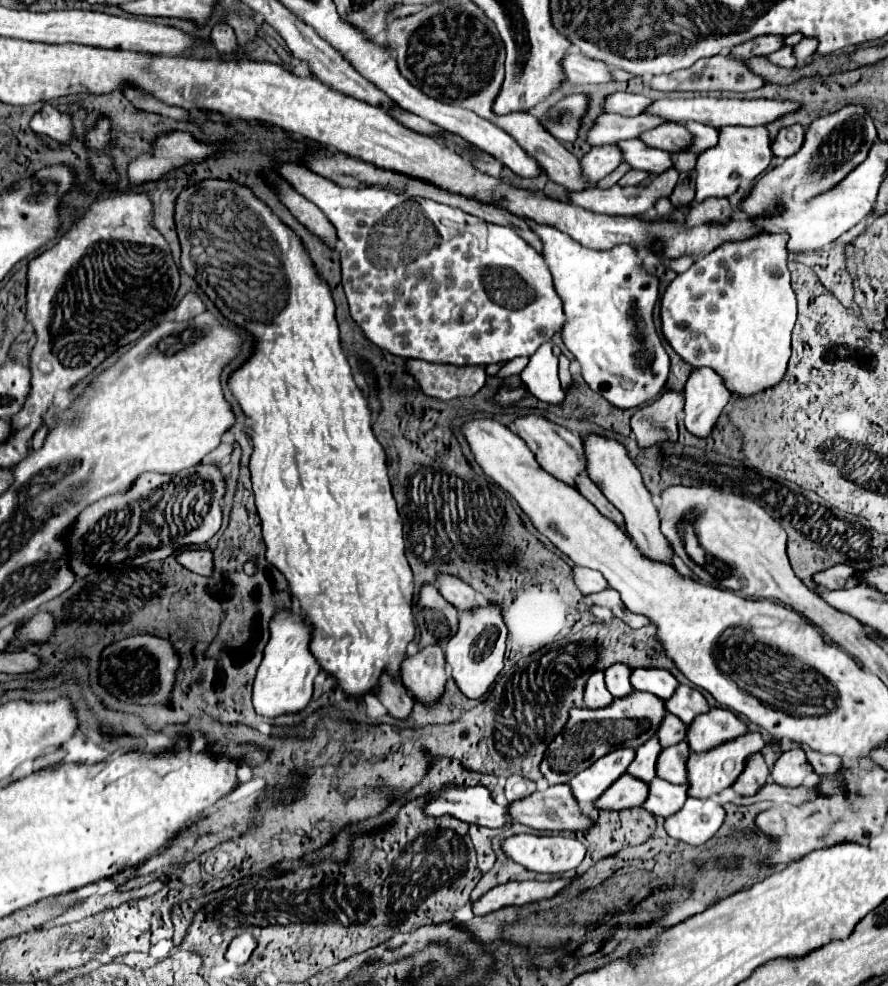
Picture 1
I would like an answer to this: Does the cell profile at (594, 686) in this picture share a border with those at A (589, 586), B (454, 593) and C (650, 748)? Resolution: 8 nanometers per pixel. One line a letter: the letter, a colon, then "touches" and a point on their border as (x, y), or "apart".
A: apart
B: apart
C: apart

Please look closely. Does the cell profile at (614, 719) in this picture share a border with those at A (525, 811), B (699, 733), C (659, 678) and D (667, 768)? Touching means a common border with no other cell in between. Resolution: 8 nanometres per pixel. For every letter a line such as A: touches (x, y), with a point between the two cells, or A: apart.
A: touches (559, 783)
B: apart
C: touches (650, 693)
D: apart

